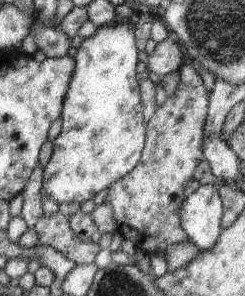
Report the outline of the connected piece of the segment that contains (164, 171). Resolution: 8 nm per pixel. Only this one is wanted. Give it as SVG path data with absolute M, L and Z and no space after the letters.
M186 60L179 68L179 83L174 93L166 99L161 106L157 106L154 115L147 122L145 147L142 151L138 166L130 171L124 179L118 179L114 185L110 185L104 203L112 209L116 223L116 231L124 240L134 243L137 251L142 251L150 257L162 253L164 256L168 249L174 249L174 245L182 245L184 241L190 243L186 231L180 225L180 209L185 201L184 189L195 177L199 150L203 147L203 123L208 114L208 93L203 85L200 75Z

